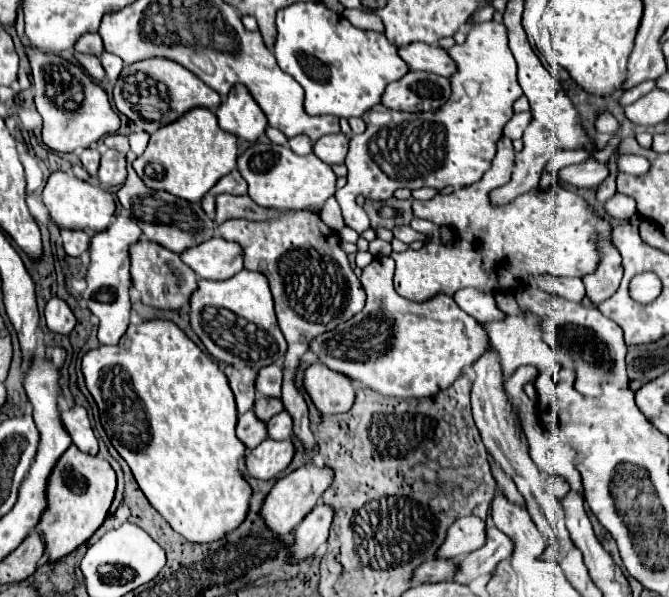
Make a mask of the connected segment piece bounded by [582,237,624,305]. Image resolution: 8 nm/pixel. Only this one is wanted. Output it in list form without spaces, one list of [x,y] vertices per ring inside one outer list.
[[[606,237],[596,239],[596,249],[600,255],[598,267],[594,273],[588,273],[586,277],[582,277],[586,295],[590,295],[594,305],[598,305],[602,299],[610,297],[618,289],[622,271],[624,271],[620,253],[614,249],[614,245]]]

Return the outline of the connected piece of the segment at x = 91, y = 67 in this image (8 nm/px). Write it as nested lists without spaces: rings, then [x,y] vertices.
[[[74,53],[74,57],[76,57],[76,61],[80,63],[80,67],[94,79],[94,81],[104,81],[106,79],[106,73],[104,73],[104,69],[102,69],[102,65],[100,65],[100,59],[96,57],[96,55],[86,55],[86,53]]]

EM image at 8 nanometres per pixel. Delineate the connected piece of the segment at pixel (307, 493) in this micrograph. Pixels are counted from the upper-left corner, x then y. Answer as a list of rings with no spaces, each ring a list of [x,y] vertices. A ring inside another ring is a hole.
[[[304,465],[290,475],[276,481],[272,491],[262,503],[262,519],[266,527],[276,535],[288,535],[296,529],[296,525],[316,507],[316,501],[324,493],[324,489],[330,485],[330,469],[316,469],[314,465]]]

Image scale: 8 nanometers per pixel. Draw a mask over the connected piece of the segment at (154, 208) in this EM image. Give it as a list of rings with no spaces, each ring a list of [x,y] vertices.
[[[128,161],[128,179],[118,191],[118,199],[124,209],[130,209],[134,221],[138,223],[146,239],[156,241],[174,253],[182,253],[182,249],[198,245],[214,235],[214,221],[204,213],[200,203],[182,201],[180,197],[174,197],[172,193],[146,187],[144,181],[138,177],[138,173],[132,169],[130,161]]]

